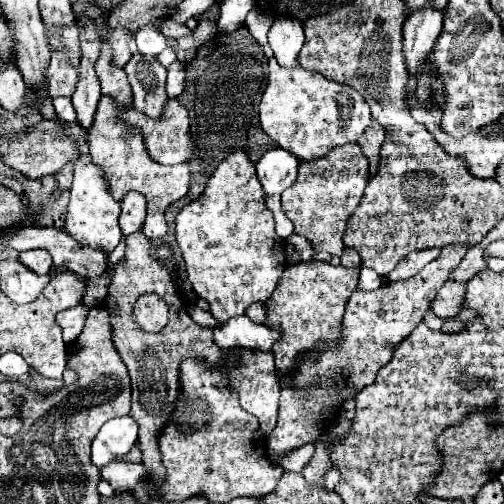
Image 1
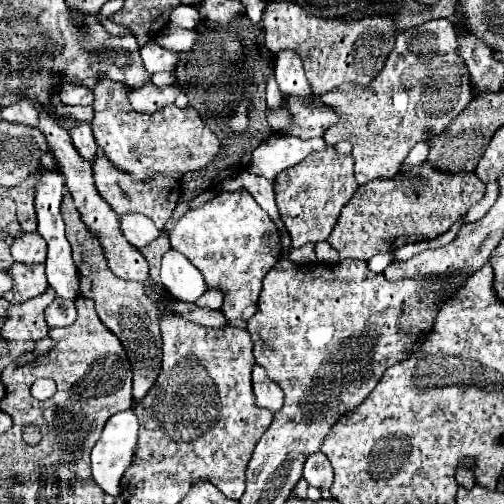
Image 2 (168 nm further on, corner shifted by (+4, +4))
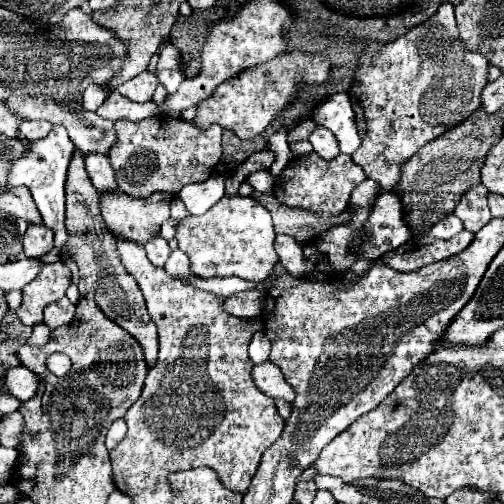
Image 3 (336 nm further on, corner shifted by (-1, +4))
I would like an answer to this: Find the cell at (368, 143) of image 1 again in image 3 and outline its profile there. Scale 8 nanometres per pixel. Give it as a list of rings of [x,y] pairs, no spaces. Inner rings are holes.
[[[444,2],[438,12],[424,24],[414,26],[404,36],[386,44],[378,56],[360,58],[354,70],[352,86],[348,90],[362,138],[362,144],[352,154],[352,160],[362,166],[366,176],[376,180],[382,190],[392,190],[394,186],[398,186],[402,164],[410,156],[414,156],[430,140],[444,134],[448,128],[454,128],[456,124],[466,120],[480,106],[482,90],[488,84],[488,68],[488,58],[480,56],[478,52],[470,52],[462,44],[454,20],[454,6],[448,2]]]

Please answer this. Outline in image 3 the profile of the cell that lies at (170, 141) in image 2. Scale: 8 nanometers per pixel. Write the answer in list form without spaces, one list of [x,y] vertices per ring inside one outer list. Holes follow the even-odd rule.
[[[150,116],[138,122],[120,118],[114,122],[114,126],[116,126],[116,144],[110,148],[108,158],[114,166],[118,188],[136,198],[148,196],[152,192],[178,194],[184,184],[206,180],[222,158],[222,128],[218,124],[210,124],[210,128],[202,130],[194,122],[186,122],[176,116]]]

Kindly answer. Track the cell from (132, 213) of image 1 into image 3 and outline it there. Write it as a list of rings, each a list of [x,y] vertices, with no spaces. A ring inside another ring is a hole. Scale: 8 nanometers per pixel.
[[[154,236],[152,240],[148,240],[144,244],[144,250],[146,250],[146,254],[148,254],[148,258],[150,258],[150,262],[154,266],[164,266],[164,260],[168,258],[170,246],[166,246],[166,242],[164,242],[162,236]]]

